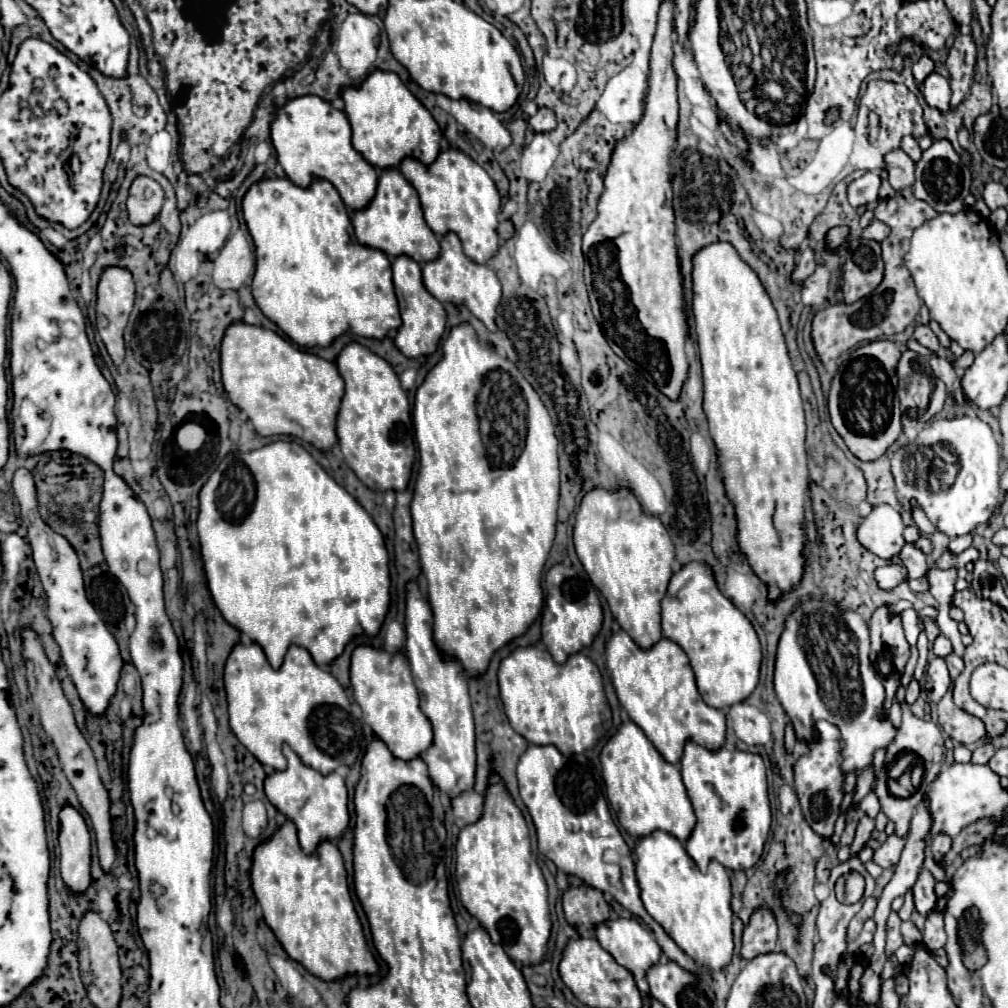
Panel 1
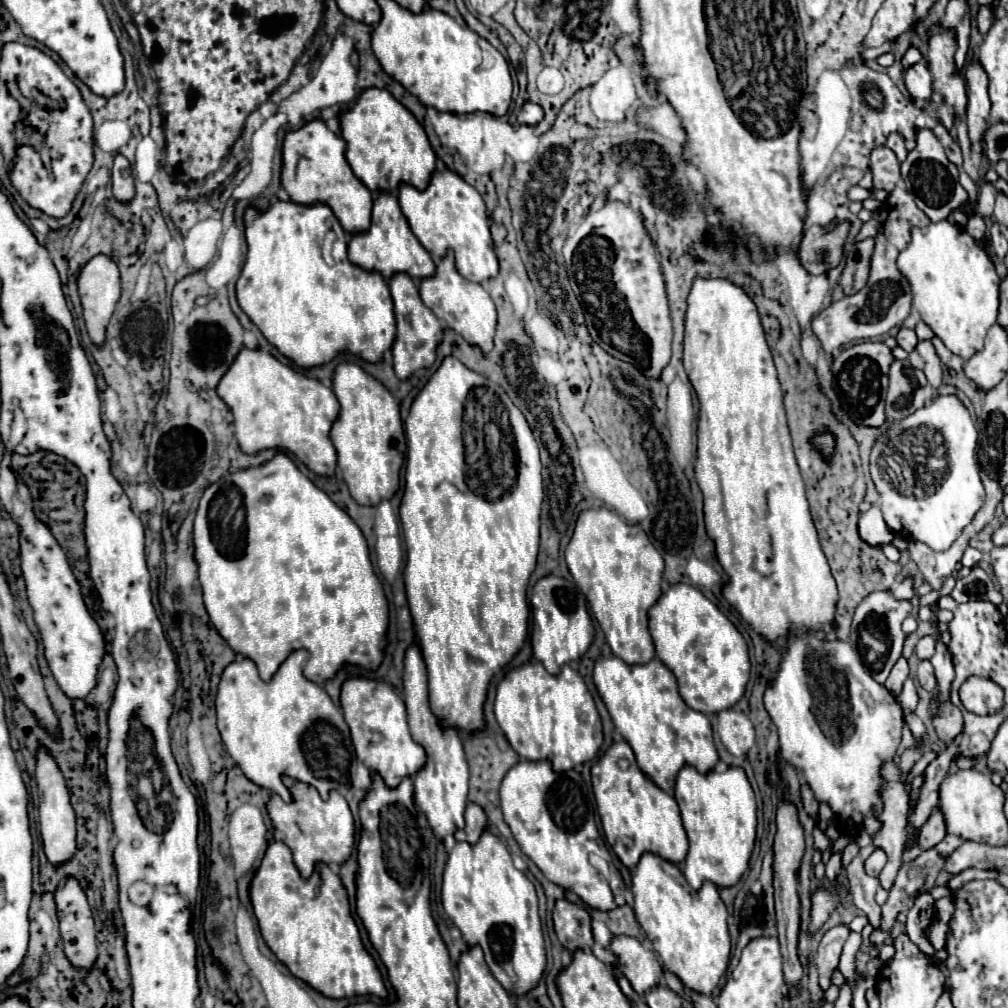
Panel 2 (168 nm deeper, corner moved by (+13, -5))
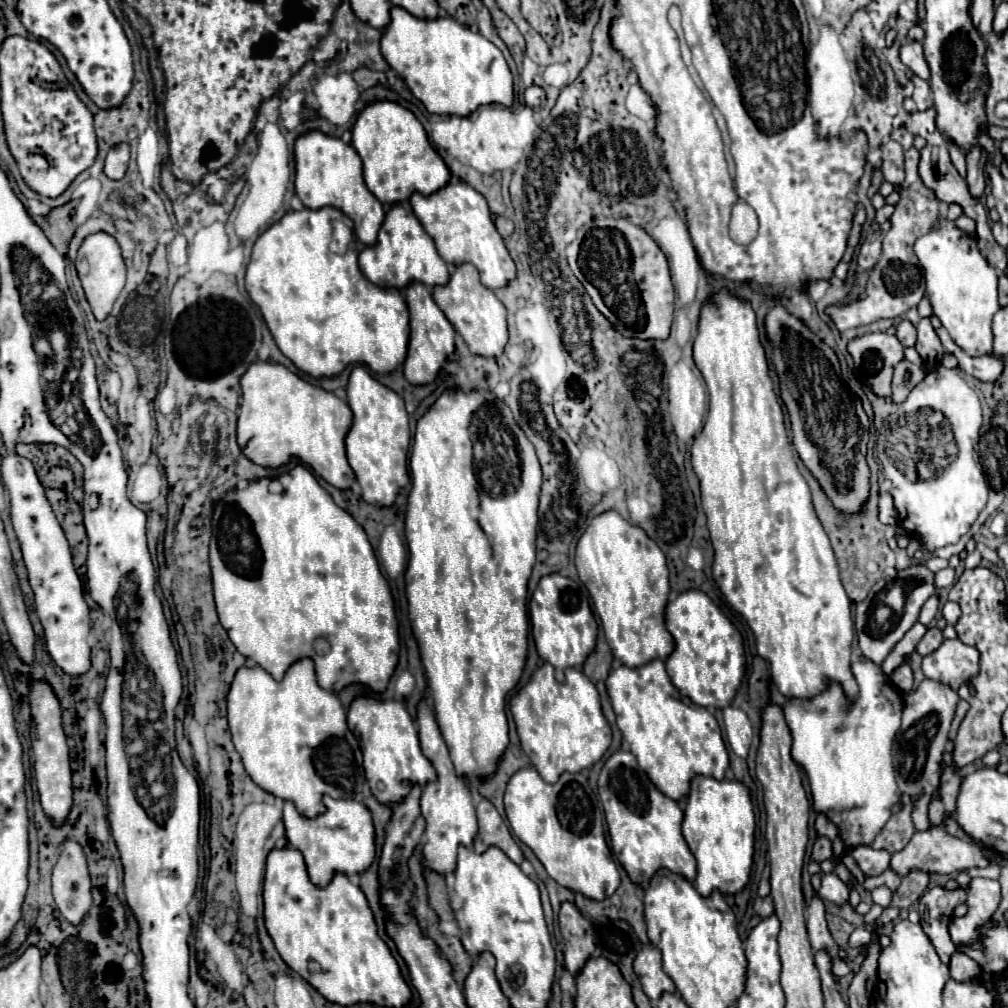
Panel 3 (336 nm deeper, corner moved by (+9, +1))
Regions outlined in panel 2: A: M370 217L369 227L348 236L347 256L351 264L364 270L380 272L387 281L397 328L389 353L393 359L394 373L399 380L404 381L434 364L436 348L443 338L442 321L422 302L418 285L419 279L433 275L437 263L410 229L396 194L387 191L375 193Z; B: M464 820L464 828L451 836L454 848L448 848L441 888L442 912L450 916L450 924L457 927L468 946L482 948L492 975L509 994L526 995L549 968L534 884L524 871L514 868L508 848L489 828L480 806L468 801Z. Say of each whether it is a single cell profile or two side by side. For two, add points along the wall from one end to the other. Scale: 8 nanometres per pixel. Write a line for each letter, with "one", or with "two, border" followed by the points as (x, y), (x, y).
A: two, border (386, 280), (398, 271), (408, 273), (417, 280)
B: two, border (488, 828), (473, 843), (463, 840), (454, 841)

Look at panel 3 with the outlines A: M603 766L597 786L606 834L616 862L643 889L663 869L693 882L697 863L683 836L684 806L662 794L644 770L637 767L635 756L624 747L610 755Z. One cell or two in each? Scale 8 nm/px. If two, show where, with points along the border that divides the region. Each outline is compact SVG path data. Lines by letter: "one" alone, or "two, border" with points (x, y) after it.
A: one

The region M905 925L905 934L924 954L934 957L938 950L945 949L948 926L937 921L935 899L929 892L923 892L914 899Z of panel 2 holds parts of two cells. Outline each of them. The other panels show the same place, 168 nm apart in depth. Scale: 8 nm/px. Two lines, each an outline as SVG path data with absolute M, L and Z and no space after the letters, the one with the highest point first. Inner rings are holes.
M923 892L914 899L913 906L907 912L905 934L930 957L936 956L936 952L927 940L925 931L935 921L937 921L935 899L929 892Z
M935 921L926 928L926 938L929 940L935 952L945 949L945 935L947 935L948 926L943 922Z

